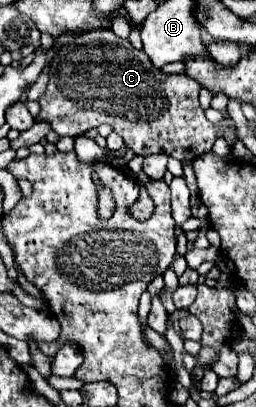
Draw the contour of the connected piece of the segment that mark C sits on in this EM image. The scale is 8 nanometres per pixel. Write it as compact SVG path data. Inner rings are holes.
M93 29L83 33L79 41L63 45L59 57L51 61L49 85L45 95L39 99L39 105L41 105L39 119L51 121L53 131L57 131L61 137L63 135L79 137L93 127L109 123L113 131L123 137L125 145L141 157L165 153L179 161L193 159L211 151L215 139L219 135L225 135L227 129L231 129L235 133L235 139L239 139L235 121L219 121L219 123L207 121L199 105L199 83L195 79L187 75L167 75L161 69L155 69L151 61L147 61L147 55L143 51L135 49L127 39L117 37L111 29Z

